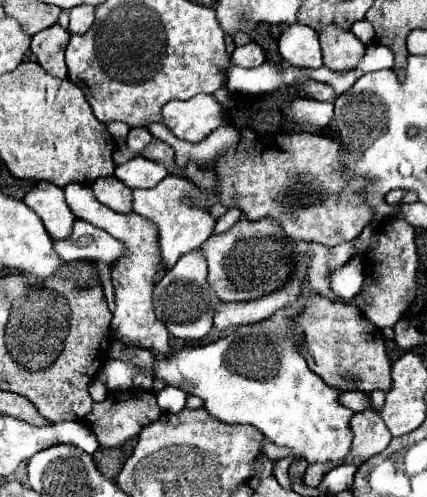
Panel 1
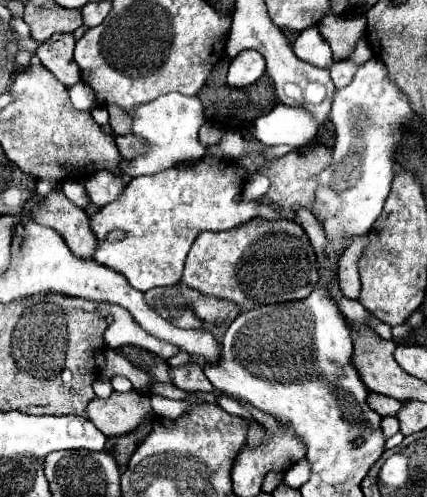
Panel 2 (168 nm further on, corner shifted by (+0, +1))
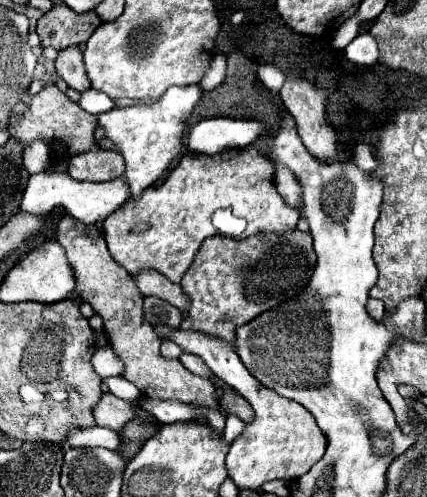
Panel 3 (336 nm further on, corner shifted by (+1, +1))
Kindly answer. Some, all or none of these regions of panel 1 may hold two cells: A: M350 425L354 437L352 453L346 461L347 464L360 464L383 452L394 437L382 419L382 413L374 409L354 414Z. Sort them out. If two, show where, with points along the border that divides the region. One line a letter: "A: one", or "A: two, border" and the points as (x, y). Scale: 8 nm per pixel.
A: one

